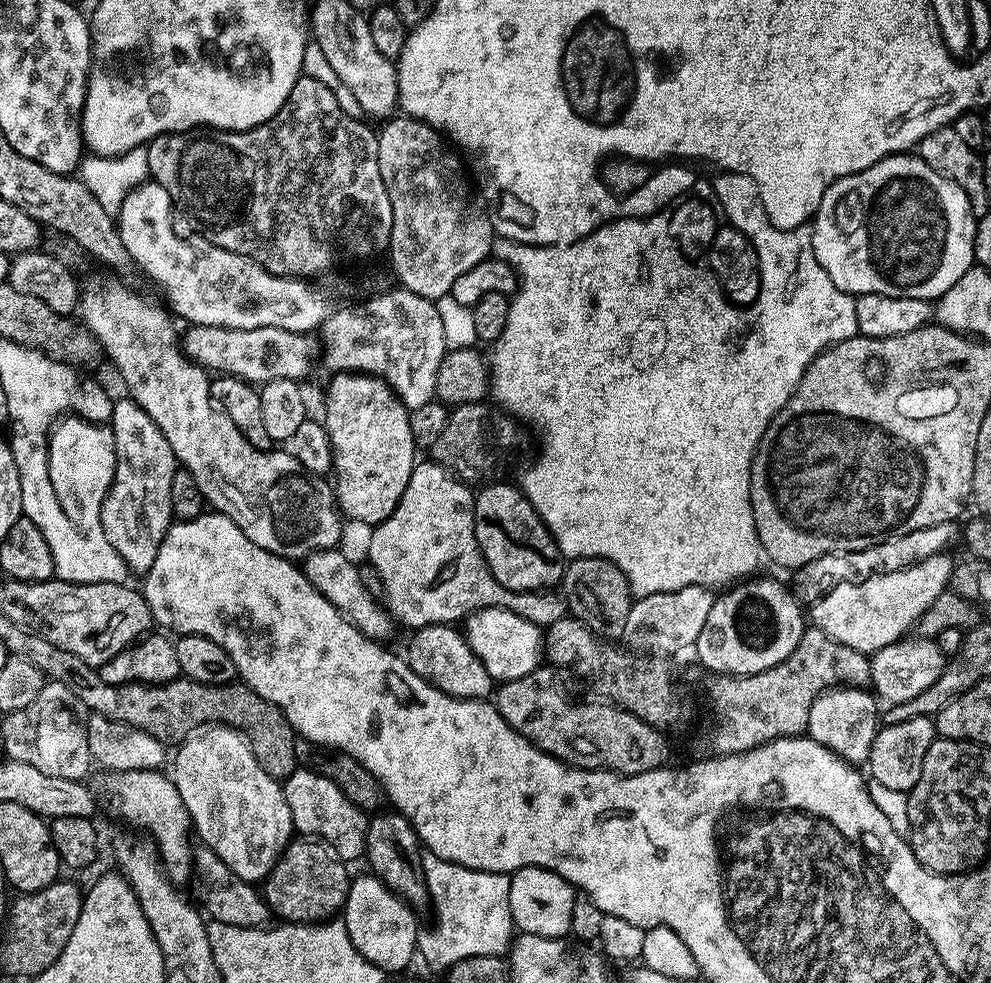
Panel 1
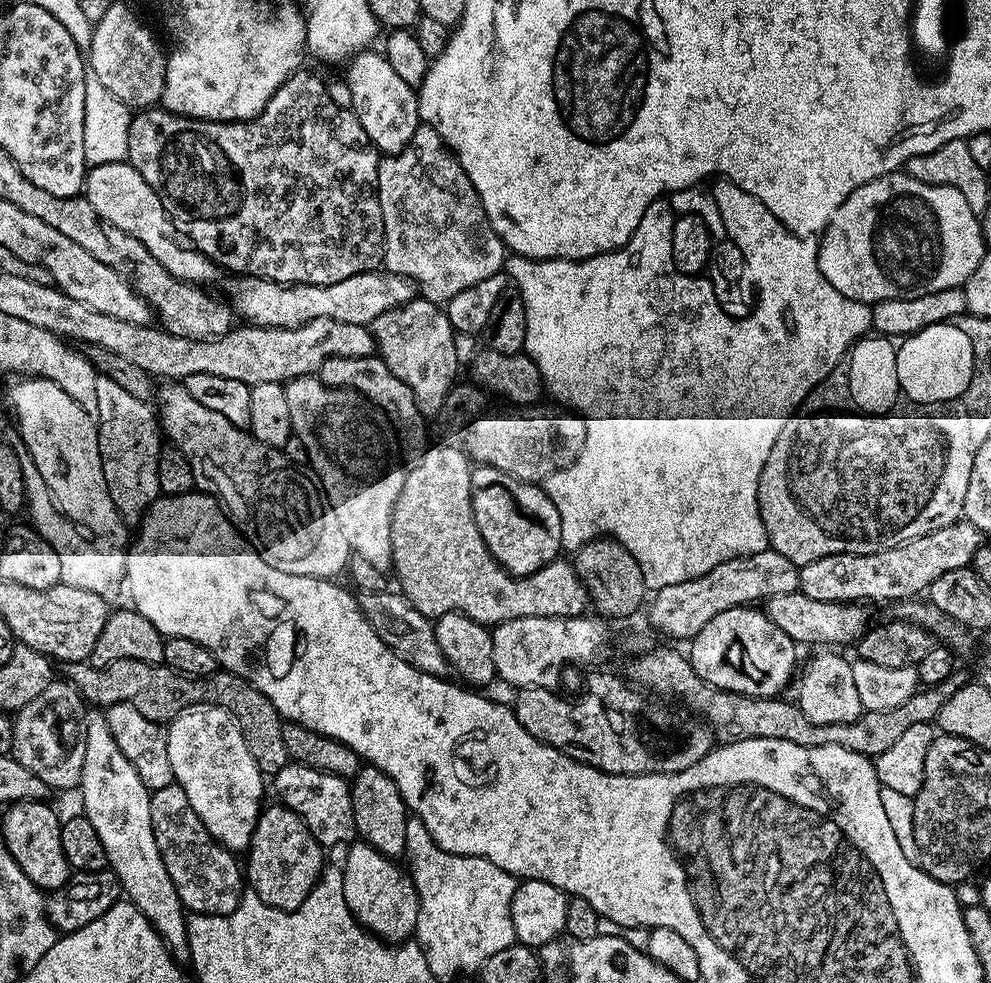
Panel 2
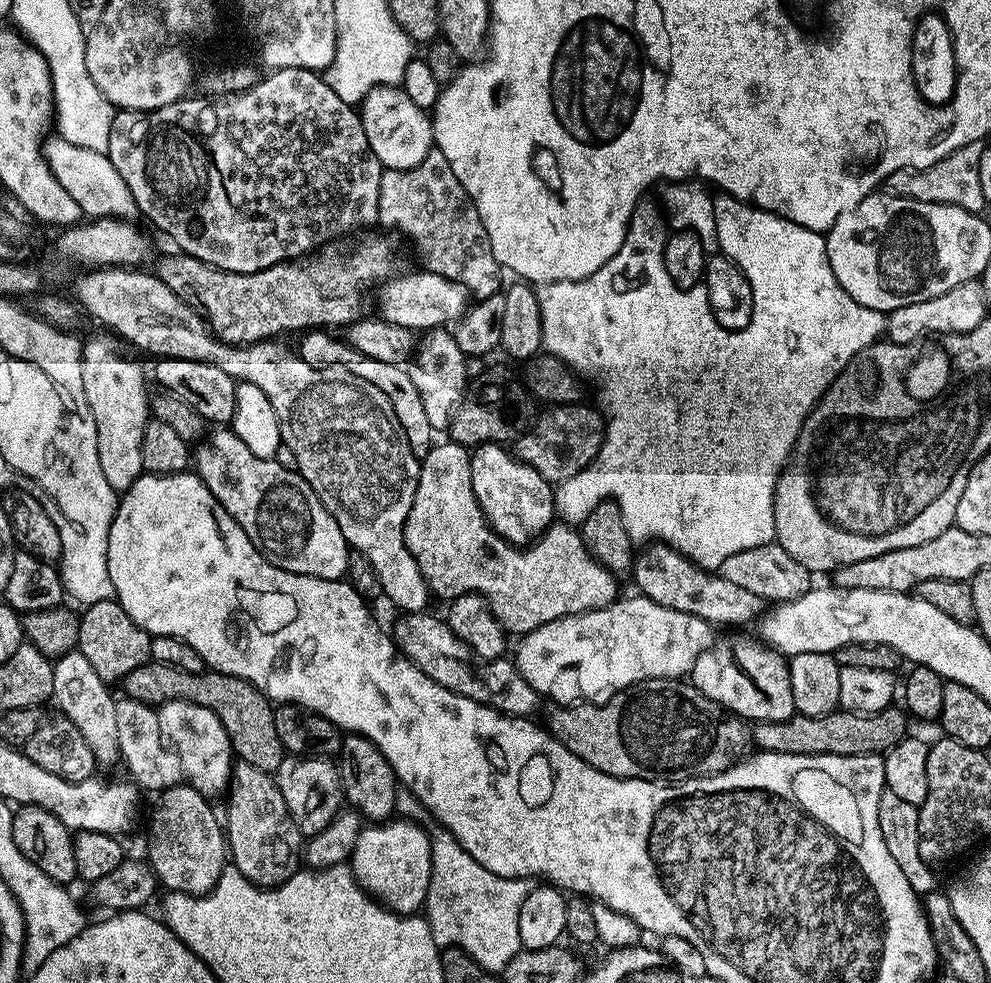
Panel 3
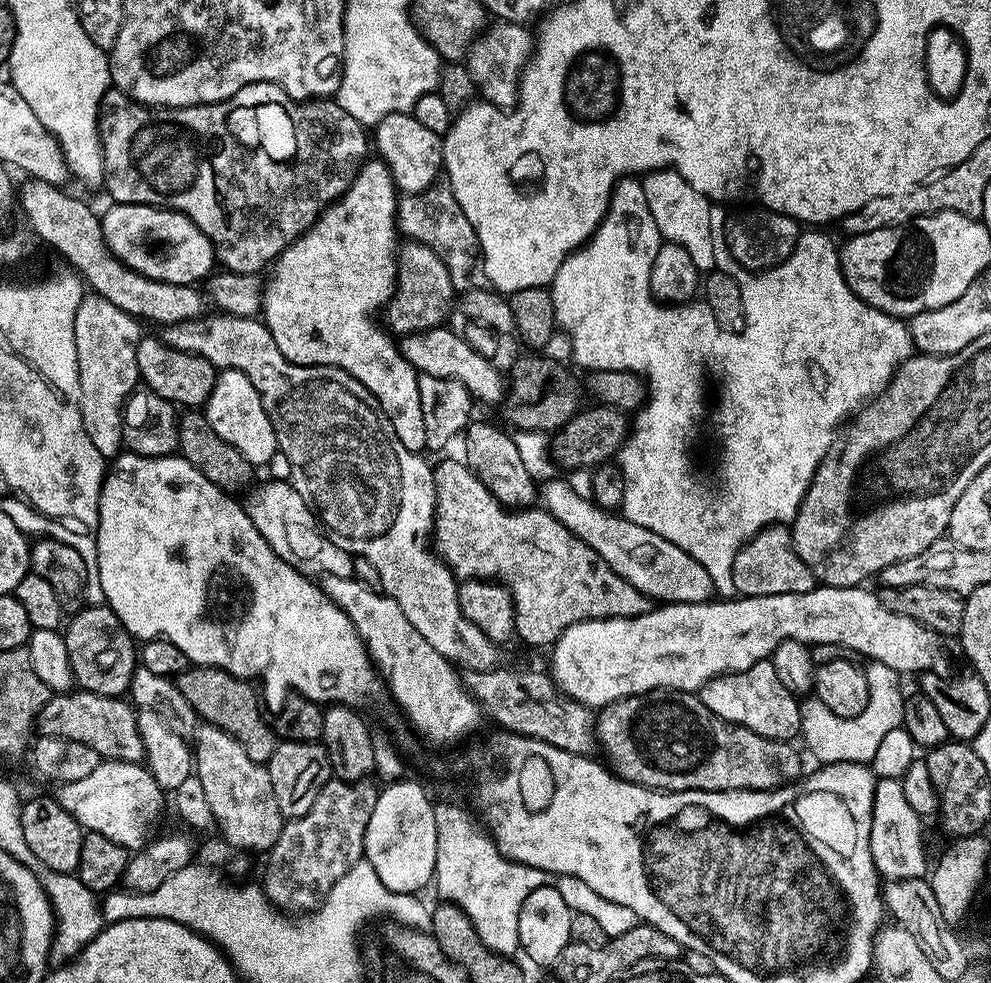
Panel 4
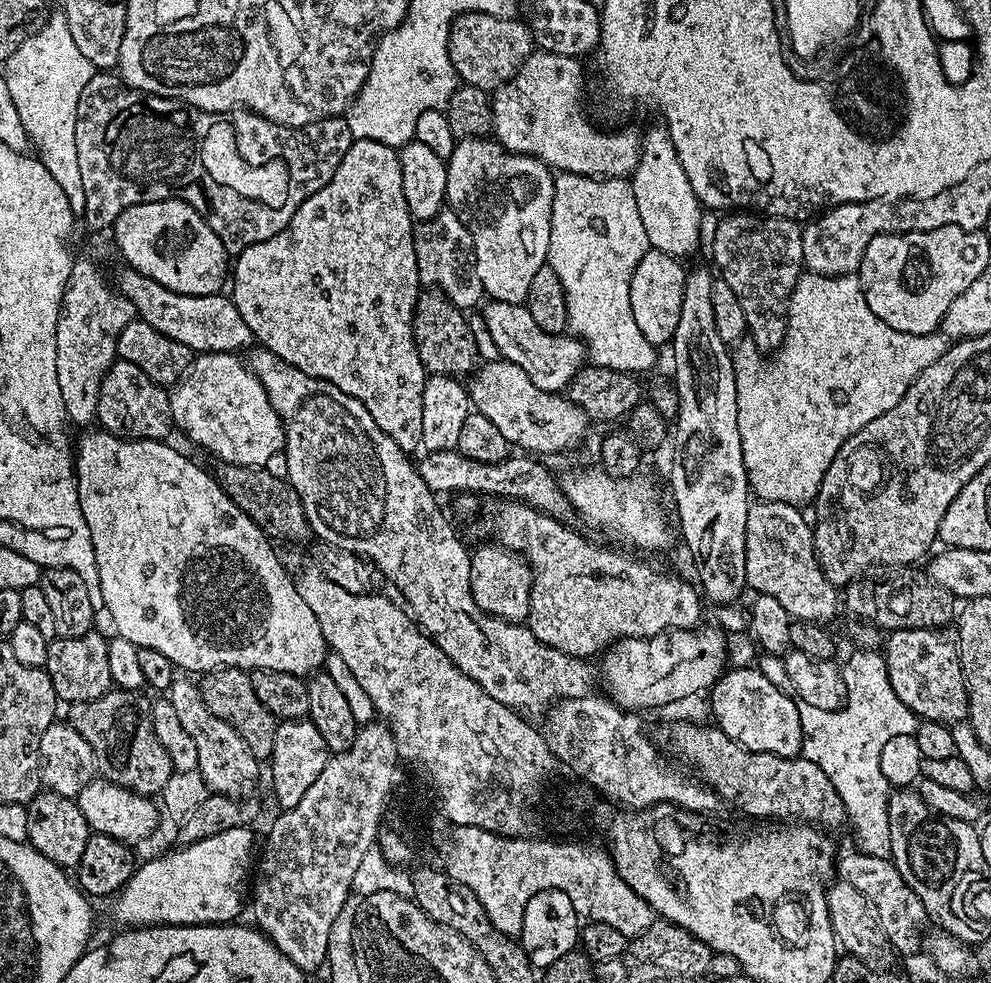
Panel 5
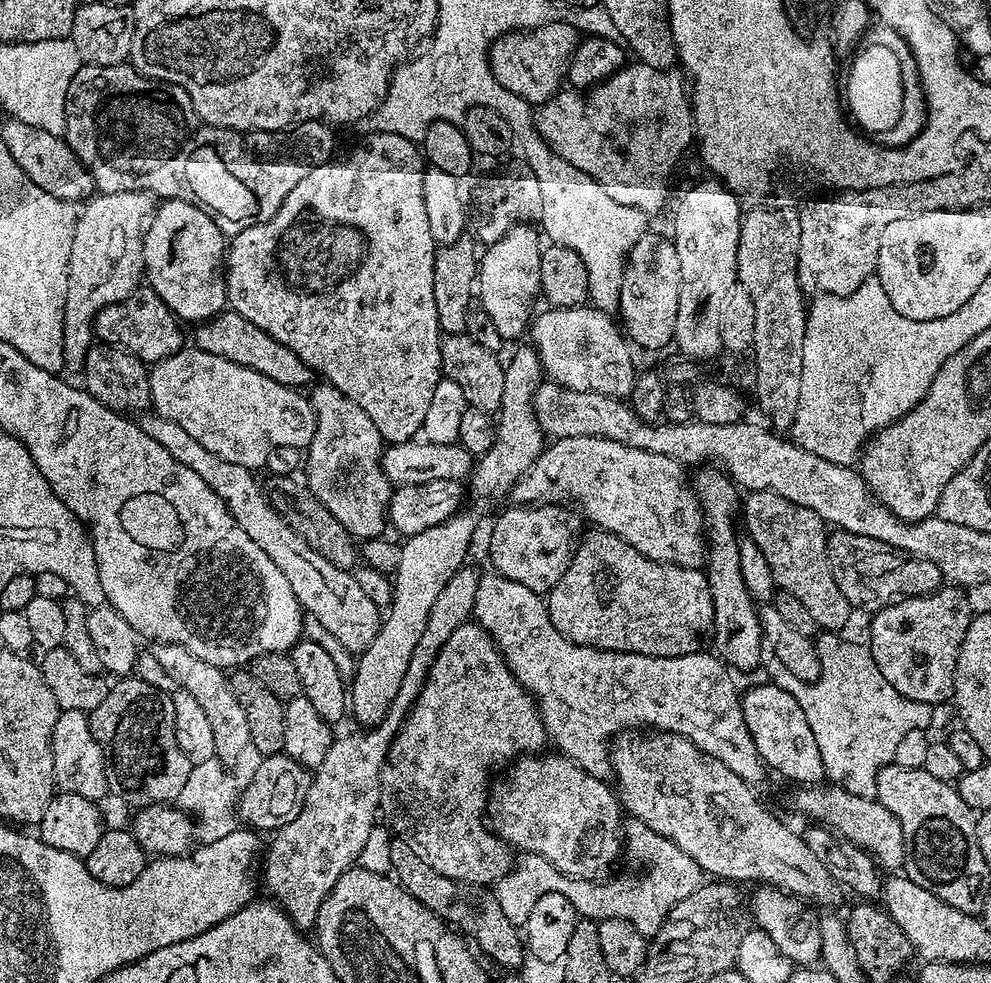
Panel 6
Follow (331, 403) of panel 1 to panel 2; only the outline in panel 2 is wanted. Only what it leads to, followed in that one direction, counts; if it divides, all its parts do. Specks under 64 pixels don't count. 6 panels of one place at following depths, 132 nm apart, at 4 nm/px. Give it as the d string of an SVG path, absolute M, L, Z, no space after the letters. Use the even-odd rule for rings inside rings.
M373 354L366 358L330 358L326 362L322 362L318 379L331 388L349 388L355 392L361 392L369 402L385 412L393 425L405 424L408 427L409 461L419 460L420 455L430 447L426 420L421 416L418 406L414 402L412 388L406 386L406 382L402 382L402 378L398 378L398 374L394 374L390 370L390 366L386 366L386 362L380 359L379 355Z

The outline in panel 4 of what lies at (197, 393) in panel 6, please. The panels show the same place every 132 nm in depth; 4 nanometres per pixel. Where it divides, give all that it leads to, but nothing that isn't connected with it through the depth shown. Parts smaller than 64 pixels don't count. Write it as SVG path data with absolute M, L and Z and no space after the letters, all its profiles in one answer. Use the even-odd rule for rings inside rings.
M233 368L223 369L214 382L214 390L210 390L210 398L202 405L202 411L210 426L214 426L214 434L230 442L230 446L241 452L253 466L267 465L268 459L278 450L272 420L246 374Z

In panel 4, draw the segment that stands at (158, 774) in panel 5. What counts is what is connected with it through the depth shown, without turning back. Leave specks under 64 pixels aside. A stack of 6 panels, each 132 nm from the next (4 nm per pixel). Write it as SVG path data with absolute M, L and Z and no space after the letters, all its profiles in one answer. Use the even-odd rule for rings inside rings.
M83 690L49 695L38 721L40 736L66 738L90 746L101 758L139 764L144 760L142 734L138 734L137 709L127 699Z

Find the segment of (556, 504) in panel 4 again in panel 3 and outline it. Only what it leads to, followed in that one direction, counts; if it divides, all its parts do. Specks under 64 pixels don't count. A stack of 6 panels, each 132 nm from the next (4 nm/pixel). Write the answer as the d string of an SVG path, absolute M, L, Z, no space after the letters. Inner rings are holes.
M652 542L644 553L634 560L634 577L643 595L654 602L666 606L670 610L682 610L686 614L694 614L707 624L748 624L757 619L765 611L766 601L754 590L746 590L746 586L738 586L738 582L730 582L723 574L707 568L700 568L681 552L675 552L670 545Z

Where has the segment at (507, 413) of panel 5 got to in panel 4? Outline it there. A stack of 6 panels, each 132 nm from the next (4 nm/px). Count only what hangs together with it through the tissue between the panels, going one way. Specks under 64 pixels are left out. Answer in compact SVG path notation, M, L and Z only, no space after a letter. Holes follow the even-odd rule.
M448 326L431 328L429 332L415 332L409 336L401 336L398 340L400 352L410 362L417 373L434 378L450 378L462 382L471 394L473 401L484 404L499 405L506 396L506 376L492 365L487 356L478 354L464 340L459 331L451 332ZM505 378L505 384L504 384Z

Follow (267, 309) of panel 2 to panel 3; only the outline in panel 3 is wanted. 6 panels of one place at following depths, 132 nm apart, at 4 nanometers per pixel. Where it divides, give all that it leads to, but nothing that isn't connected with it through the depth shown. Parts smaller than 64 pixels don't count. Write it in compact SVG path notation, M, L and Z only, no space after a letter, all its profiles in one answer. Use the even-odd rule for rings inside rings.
M419 271L410 276L397 274L379 285L379 315L386 322L394 322L398 326L406 326L413 330L440 330L445 326L455 325L470 307L470 293L458 282L442 278L442 274Z

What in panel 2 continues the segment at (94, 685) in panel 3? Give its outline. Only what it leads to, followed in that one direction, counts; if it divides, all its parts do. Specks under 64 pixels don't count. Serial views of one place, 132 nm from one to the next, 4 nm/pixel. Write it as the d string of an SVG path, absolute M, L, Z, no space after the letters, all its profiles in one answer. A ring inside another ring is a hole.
M100 710L89 711L86 716L86 762L82 762L79 792L84 803L82 815L94 826L98 838L102 838L108 868L117 876L123 895L154 926L177 961L187 961L188 916L155 841L150 818L152 792L138 778L130 758L118 750L118 742L114 742L114 734L110 734L110 726L106 726L104 712Z

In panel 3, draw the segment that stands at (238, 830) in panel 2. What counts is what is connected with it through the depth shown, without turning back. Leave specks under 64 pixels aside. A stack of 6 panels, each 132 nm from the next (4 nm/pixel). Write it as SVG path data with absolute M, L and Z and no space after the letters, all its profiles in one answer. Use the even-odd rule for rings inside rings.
M168 700L156 708L158 726L164 733L169 748L178 754L182 762L184 780L195 787L204 797L214 798L229 787L234 767L232 743L226 734L226 726L206 706L198 706L185 700Z

